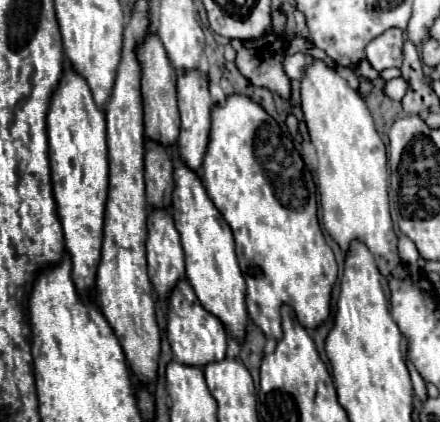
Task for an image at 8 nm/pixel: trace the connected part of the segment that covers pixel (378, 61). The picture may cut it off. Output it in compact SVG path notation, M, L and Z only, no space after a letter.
M388 29L366 45L366 59L376 71L402 65L402 29Z

